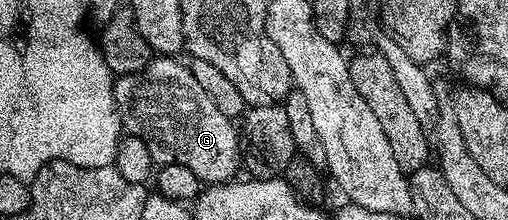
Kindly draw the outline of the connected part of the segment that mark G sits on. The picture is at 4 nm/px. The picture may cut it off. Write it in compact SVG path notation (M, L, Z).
M154 58L151 59L149 66L144 70L140 70L136 74L128 74L127 76L119 76L114 82L114 101L116 102L116 110L118 117L122 120L122 127L135 140L143 140L148 146L148 154L154 159L155 165L163 164L179 164L180 166L188 166L188 170L192 170L192 174L196 174L196 178L202 181L203 185L225 184L237 177L240 172L240 157L238 154L238 128L235 121L231 117L220 114L220 109L216 106L216 102L212 102L212 98L208 98L208 93L200 87L200 82L196 82L196 78L190 73L189 67L185 63L181 64L178 58Z

